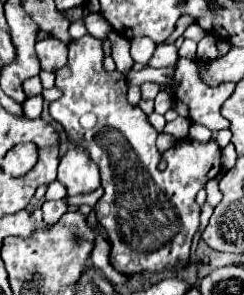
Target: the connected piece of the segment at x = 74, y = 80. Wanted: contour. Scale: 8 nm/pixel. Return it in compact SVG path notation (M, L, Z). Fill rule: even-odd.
M83 35L79 41L71 41L69 63L55 73L55 87L63 91L63 97L53 101L49 111L63 125L69 141L87 147L101 169L105 193L95 205L95 215L111 239L111 265L119 273L171 273L191 257L191 243L199 229L195 195L221 171L221 147L213 139L199 143L187 137L177 141L175 149L161 153L155 145L159 133L149 125L147 115L127 101L125 75L105 71L103 59L99 39ZM161 159L167 161L165 171L157 169Z

